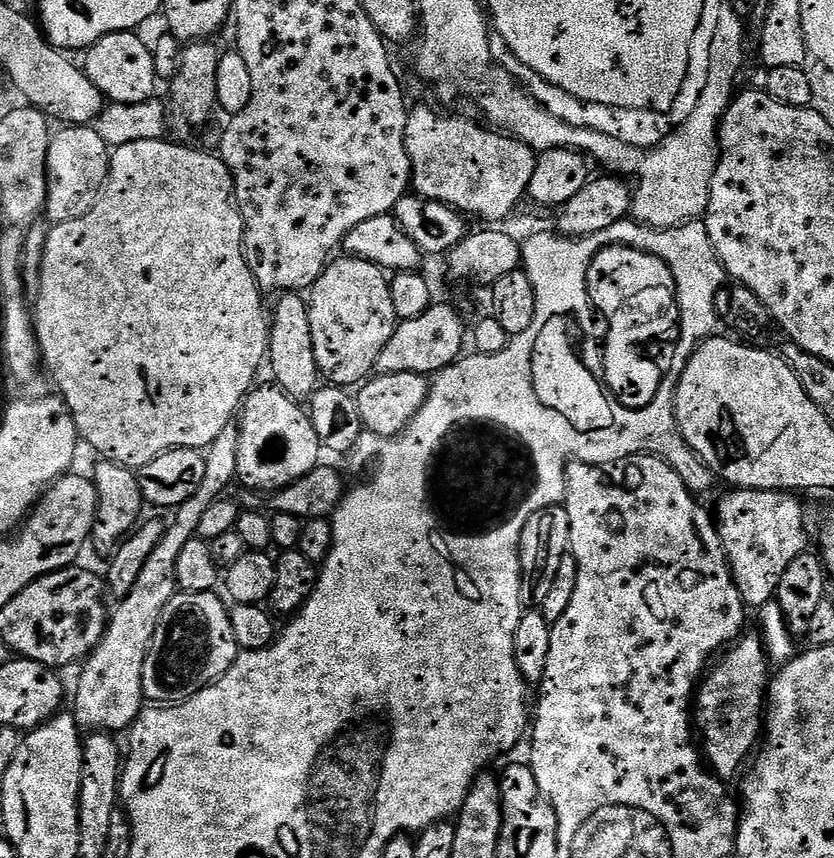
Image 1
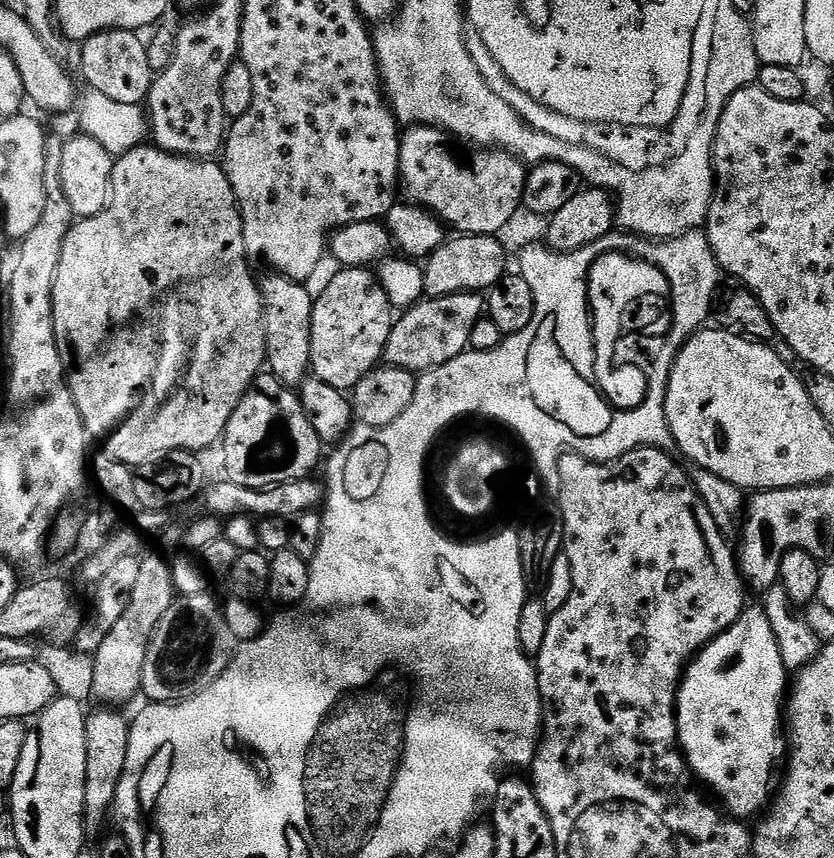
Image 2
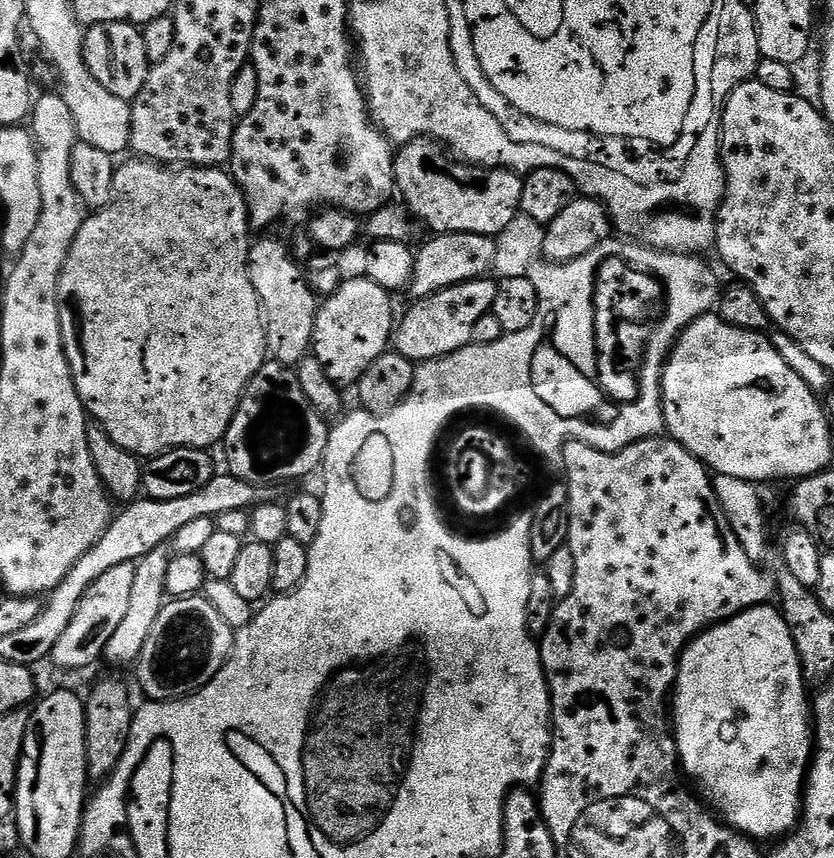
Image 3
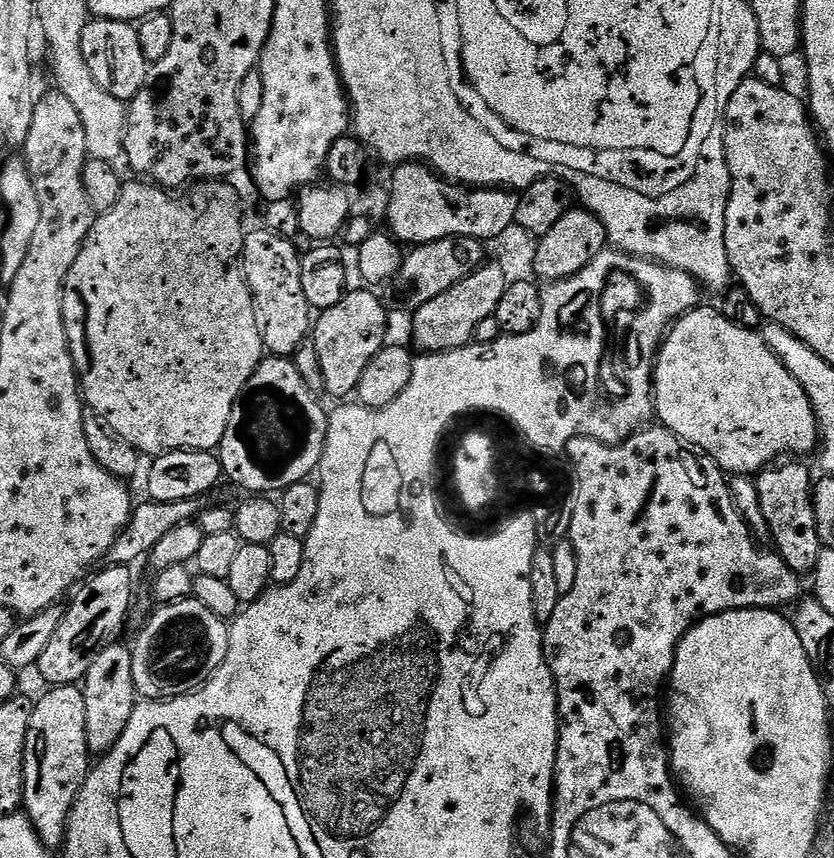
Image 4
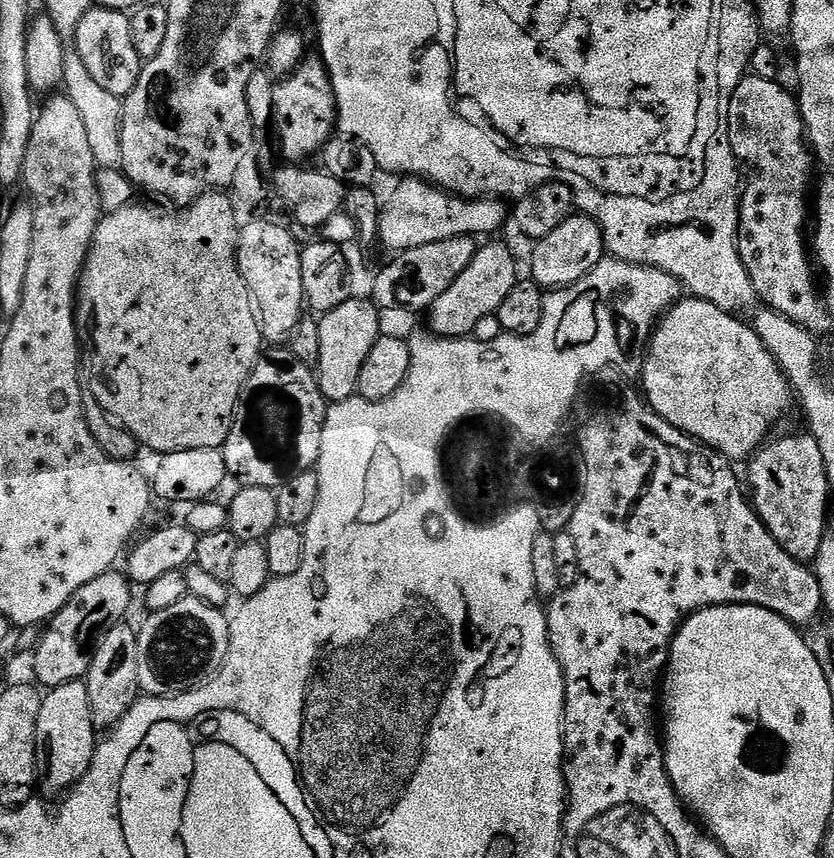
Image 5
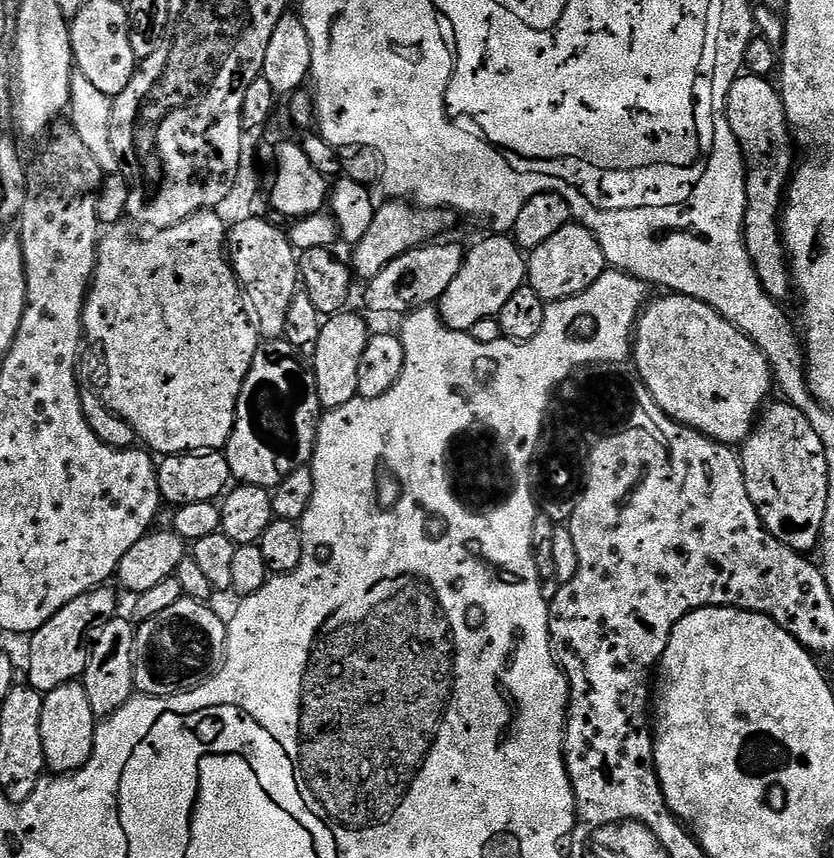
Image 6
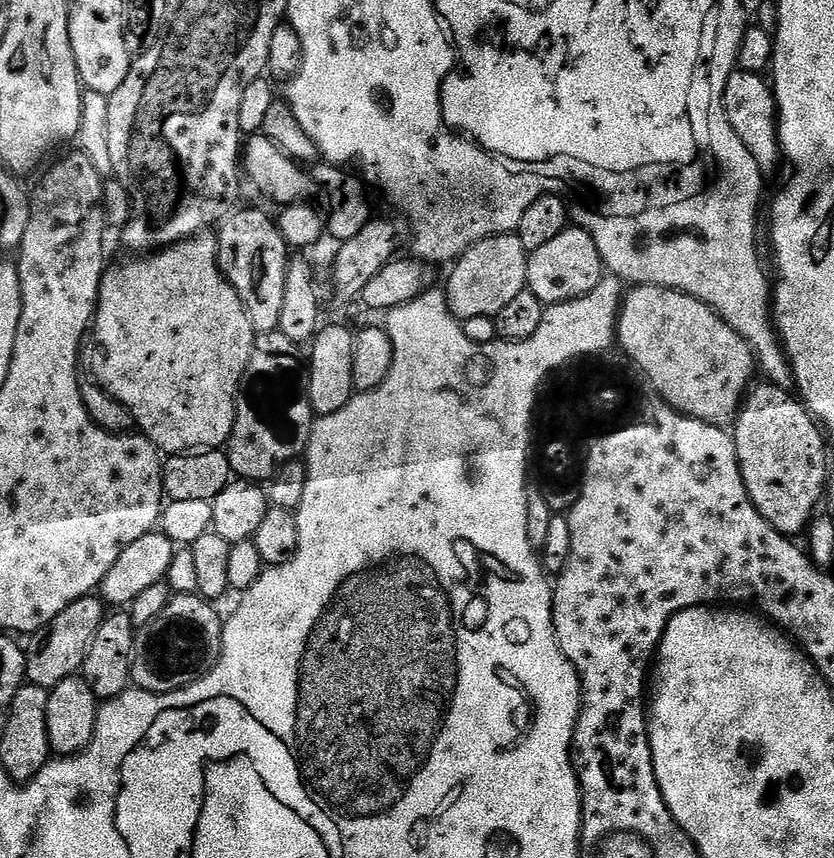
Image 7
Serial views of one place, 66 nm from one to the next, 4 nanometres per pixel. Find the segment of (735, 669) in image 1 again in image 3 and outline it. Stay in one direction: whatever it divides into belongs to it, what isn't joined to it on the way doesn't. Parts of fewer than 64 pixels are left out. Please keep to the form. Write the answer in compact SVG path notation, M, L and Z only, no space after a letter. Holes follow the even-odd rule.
M771 603L747 608L744 612L739 612L728 620L721 620L719 624L705 628L700 635L688 641L688 646L680 655L676 665L676 683L670 696L670 724L674 729L676 754L683 775L687 779L689 776L690 779L700 783L700 788L704 791L705 796L703 799L719 813L723 823L727 824L729 828L736 829L741 836L747 836L756 842L772 839L775 841L777 838L787 836L795 829L800 818L802 793L814 751L814 721L810 711L810 692L808 696L804 684L806 685L806 677L803 666L800 664L798 650L795 649L794 638L791 637L790 627L784 621L781 609Z

